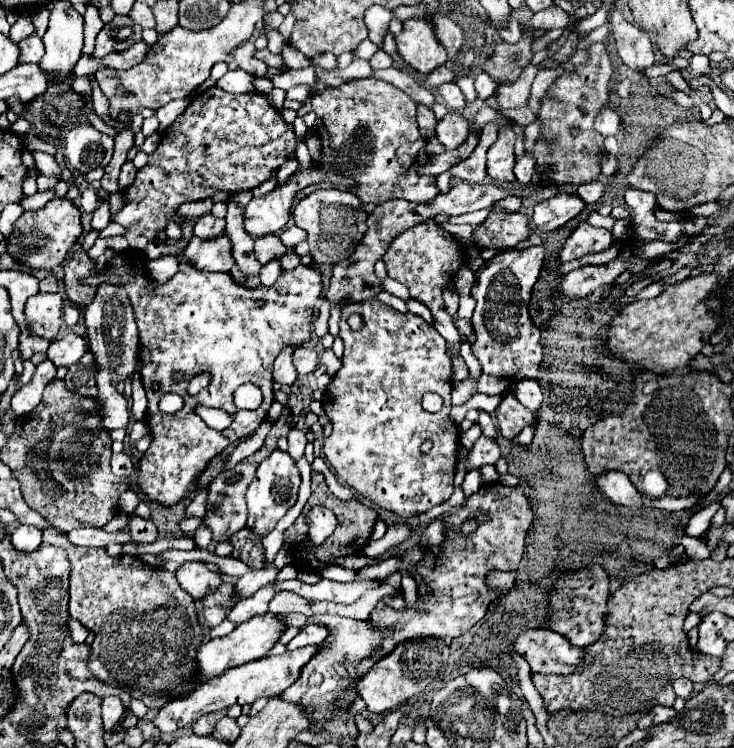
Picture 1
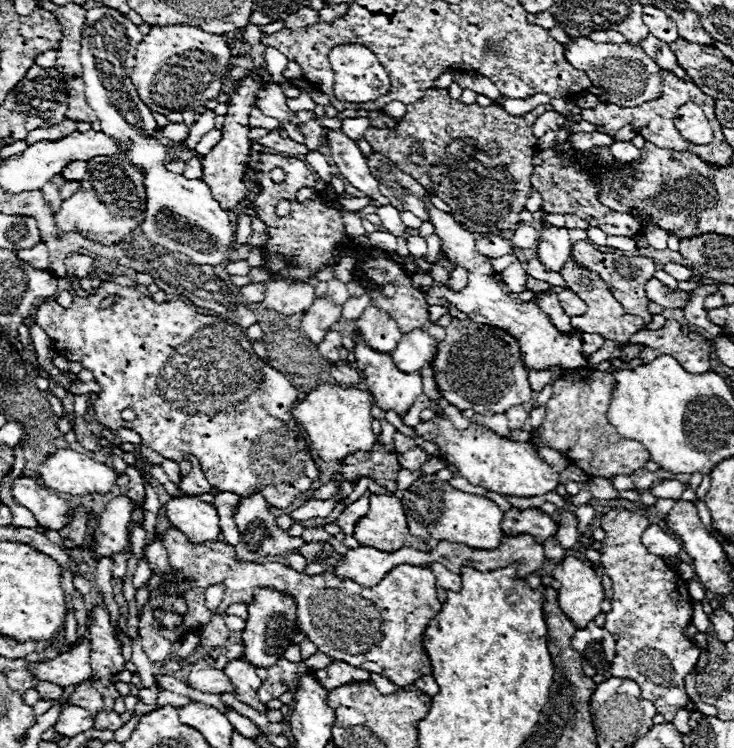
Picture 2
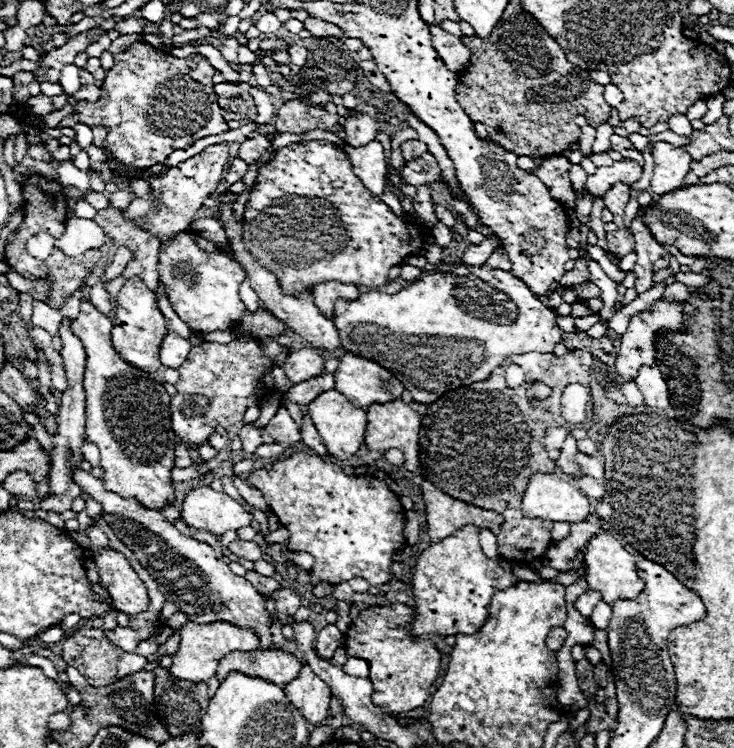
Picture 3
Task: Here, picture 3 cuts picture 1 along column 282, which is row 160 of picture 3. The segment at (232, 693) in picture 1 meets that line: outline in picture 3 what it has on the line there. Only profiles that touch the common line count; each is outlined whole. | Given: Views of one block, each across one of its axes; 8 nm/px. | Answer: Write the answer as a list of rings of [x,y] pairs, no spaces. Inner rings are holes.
[[[654,142],[652,156],[654,171],[650,180],[650,190],[662,196],[680,188],[692,164],[690,154],[684,148],[672,146],[668,142]]]

